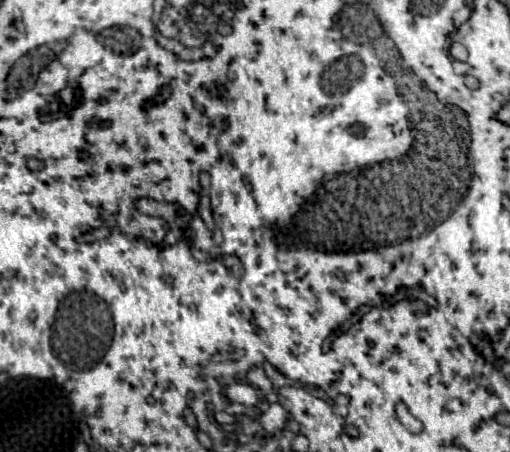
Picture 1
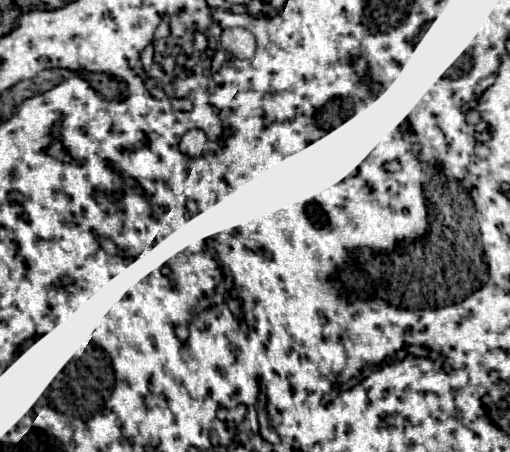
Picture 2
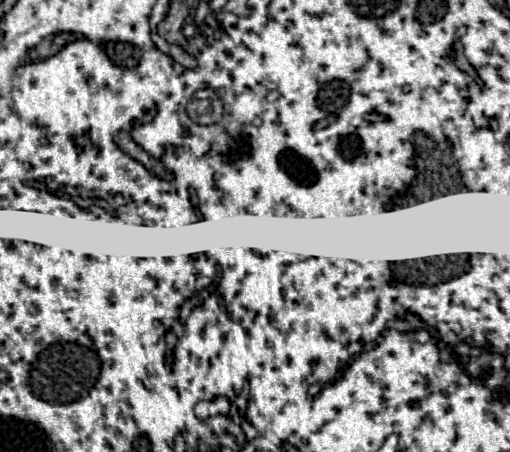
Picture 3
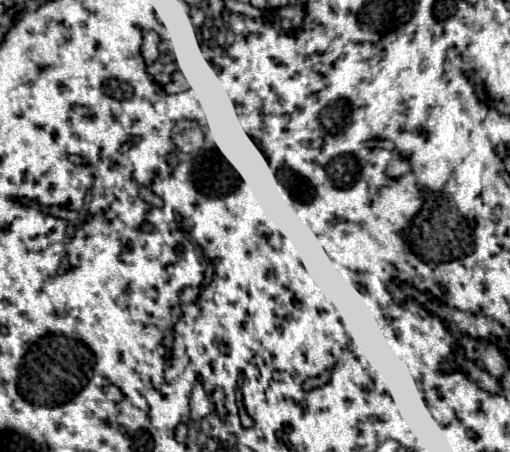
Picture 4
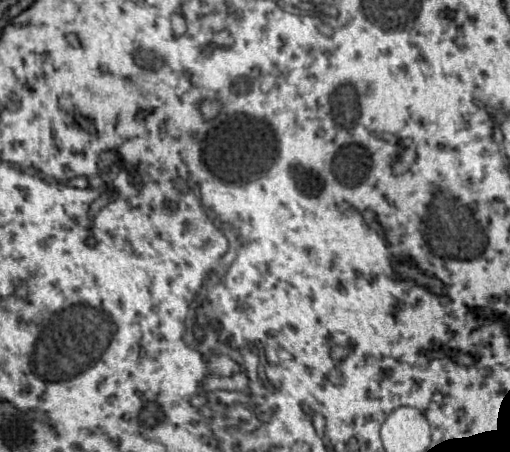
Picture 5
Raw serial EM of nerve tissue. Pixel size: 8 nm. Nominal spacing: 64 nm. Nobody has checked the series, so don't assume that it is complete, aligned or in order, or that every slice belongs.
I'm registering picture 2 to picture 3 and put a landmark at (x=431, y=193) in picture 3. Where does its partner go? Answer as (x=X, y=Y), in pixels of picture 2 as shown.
(x=452, y=259)

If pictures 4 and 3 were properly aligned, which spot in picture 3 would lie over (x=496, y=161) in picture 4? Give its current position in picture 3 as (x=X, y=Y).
(x=493, y=130)

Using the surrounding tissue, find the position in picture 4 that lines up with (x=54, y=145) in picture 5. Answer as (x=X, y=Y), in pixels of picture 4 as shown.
(x=41, y=174)

